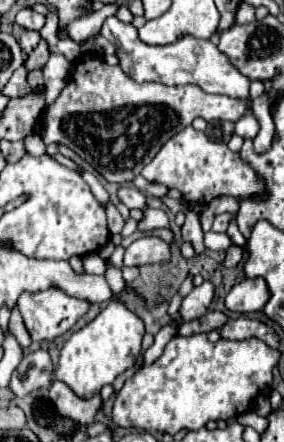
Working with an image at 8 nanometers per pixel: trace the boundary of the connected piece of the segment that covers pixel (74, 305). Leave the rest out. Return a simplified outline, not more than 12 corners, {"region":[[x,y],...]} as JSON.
{"region":[[52,286],[16,306],[32,340],[70,330],[92,304]]}

